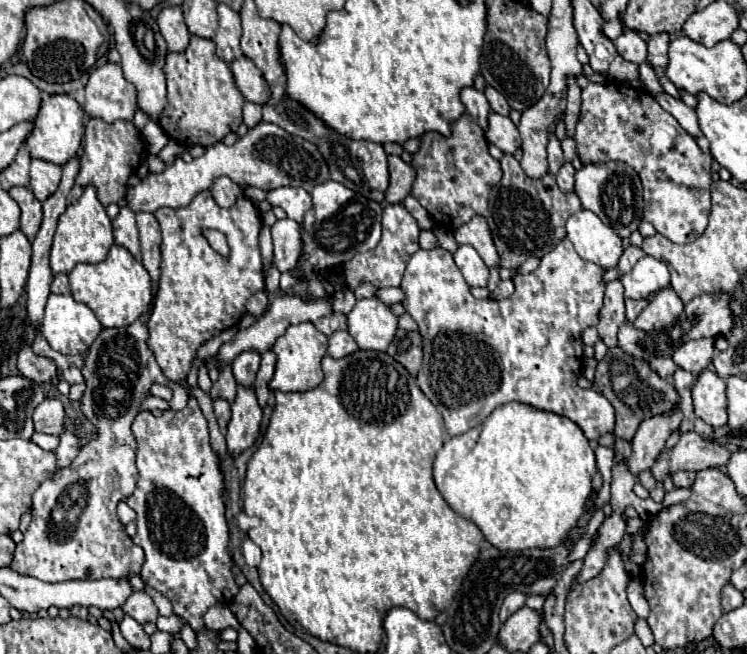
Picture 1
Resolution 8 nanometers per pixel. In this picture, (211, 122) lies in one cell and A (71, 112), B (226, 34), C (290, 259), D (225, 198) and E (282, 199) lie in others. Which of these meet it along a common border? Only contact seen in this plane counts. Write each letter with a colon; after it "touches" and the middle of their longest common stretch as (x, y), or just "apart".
A: apart
B: touches (217, 53)
C: apart
D: apart
E: apart

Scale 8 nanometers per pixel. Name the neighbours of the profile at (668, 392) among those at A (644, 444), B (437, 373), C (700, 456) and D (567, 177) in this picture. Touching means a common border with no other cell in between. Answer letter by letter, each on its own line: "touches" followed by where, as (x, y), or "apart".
A: touches (648, 418)
B: touches (611, 406)
C: apart
D: apart

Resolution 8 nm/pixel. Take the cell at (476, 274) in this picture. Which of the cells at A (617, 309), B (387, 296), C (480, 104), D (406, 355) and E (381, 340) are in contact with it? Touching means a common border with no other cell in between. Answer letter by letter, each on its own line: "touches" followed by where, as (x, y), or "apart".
A: apart
B: apart
C: apart
D: apart
E: apart

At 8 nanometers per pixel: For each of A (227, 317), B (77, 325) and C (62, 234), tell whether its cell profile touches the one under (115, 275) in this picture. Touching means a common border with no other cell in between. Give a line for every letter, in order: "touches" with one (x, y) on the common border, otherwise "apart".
A: touches (152, 302)
B: touches (89, 308)
C: touches (92, 262)

